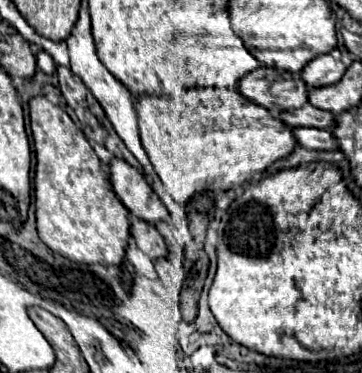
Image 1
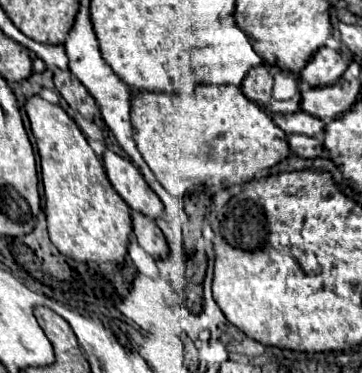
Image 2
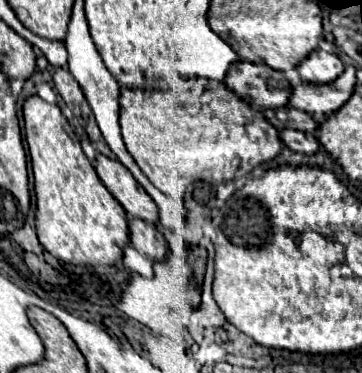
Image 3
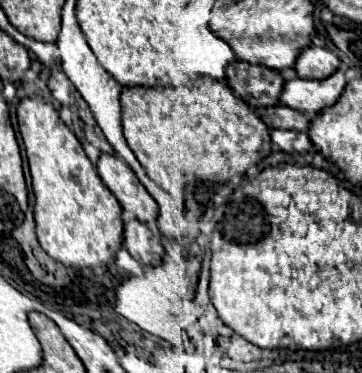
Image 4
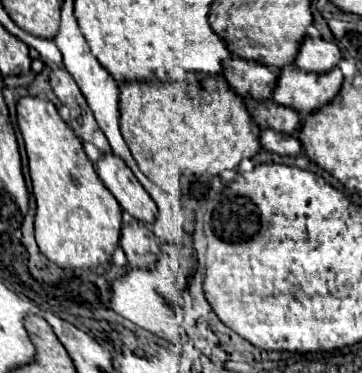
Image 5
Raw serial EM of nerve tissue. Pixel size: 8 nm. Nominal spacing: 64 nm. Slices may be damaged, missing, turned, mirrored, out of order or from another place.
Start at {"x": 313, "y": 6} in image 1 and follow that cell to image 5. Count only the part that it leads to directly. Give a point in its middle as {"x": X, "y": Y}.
{"x": 266, "y": 17}

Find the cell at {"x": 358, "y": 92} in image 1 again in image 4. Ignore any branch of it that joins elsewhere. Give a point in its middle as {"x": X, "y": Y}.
{"x": 311, "y": 98}

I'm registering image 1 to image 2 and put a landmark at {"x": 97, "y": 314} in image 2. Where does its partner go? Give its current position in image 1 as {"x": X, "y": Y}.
{"x": 93, "y": 316}

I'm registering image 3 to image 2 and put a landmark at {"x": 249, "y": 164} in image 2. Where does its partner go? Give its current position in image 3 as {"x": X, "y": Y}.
{"x": 250, "y": 159}

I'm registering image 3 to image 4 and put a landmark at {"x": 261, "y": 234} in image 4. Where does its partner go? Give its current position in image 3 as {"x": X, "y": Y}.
{"x": 260, "y": 235}

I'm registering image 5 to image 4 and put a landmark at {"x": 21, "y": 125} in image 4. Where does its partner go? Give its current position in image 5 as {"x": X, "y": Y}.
{"x": 24, "y": 124}

